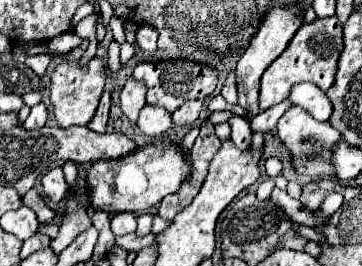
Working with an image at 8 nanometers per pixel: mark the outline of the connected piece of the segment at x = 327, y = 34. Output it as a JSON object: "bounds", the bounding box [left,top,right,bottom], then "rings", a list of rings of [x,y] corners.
{"bounds":[260,16,344,110],"rings":[[[338,16],[304,24],[296,32],[292,42],[284,50],[284,54],[278,56],[264,72],[262,88],[260,88],[260,110],[268,110],[270,106],[286,100],[292,84],[298,84],[298,82],[312,82],[318,88],[328,90],[334,84],[336,64],[342,50],[344,50],[344,40],[342,40],[342,24]]]}

